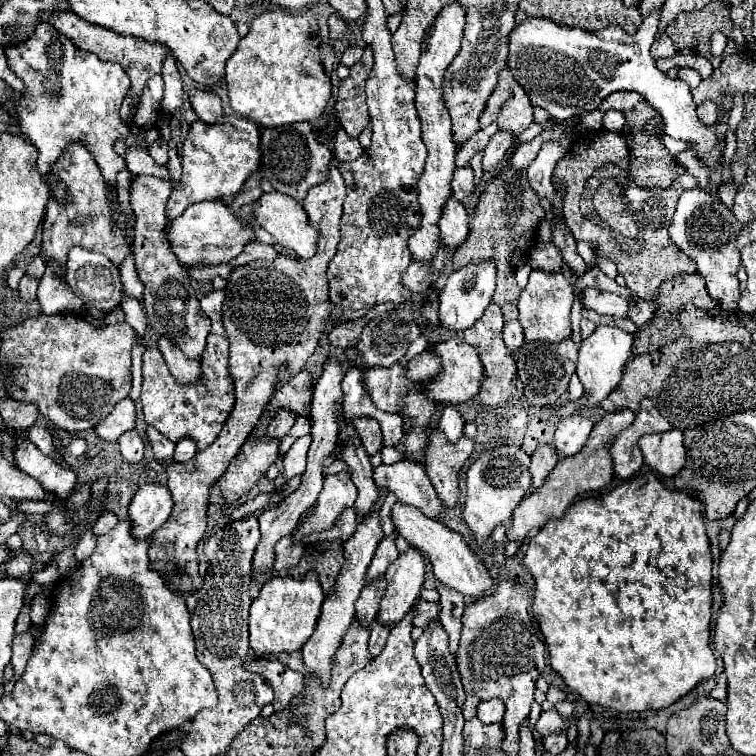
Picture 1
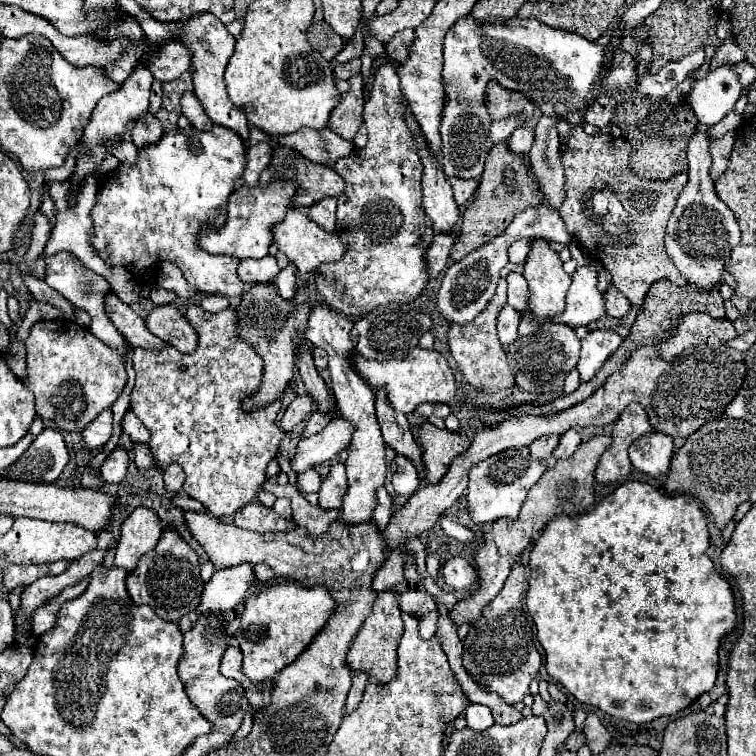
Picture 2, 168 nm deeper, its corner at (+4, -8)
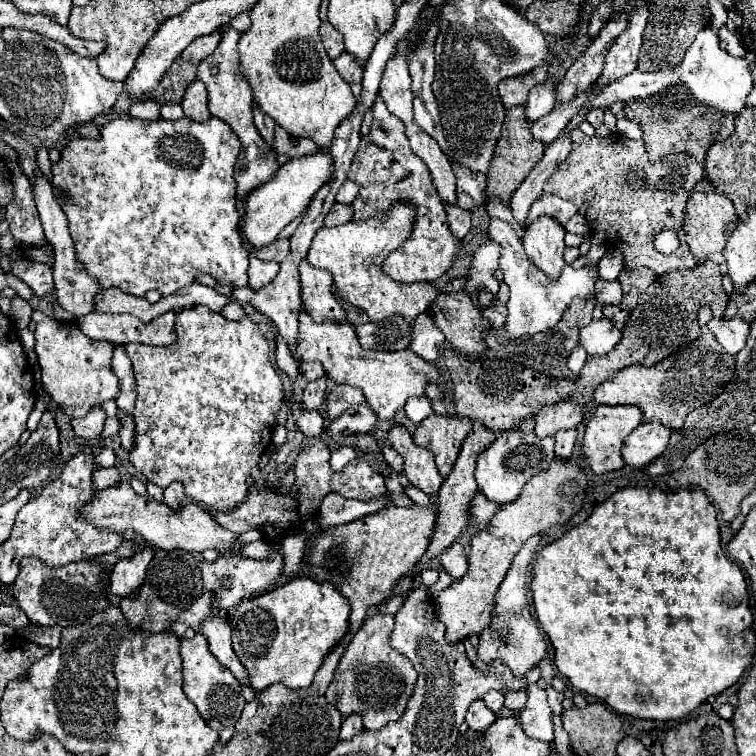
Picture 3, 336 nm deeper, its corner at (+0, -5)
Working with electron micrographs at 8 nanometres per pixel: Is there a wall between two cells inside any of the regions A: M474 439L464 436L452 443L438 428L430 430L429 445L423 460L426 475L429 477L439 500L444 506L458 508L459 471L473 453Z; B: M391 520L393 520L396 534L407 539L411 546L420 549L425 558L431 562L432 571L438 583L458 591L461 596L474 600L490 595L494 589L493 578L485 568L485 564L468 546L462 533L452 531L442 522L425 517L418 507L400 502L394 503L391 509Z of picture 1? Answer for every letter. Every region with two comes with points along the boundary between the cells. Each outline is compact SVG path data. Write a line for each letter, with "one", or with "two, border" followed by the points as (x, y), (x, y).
A: one
B: one

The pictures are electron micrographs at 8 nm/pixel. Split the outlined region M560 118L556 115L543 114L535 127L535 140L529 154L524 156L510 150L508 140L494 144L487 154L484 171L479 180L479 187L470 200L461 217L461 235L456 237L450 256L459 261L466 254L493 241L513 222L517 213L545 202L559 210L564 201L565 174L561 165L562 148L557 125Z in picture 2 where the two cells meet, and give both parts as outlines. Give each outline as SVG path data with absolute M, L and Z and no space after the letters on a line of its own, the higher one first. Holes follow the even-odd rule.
M543 114L535 127L535 140L527 154L527 161L544 194L544 202L555 210L559 210L565 196L561 135L557 129L560 120L556 115Z
M508 140L494 144L487 154L484 171L479 180L477 191L467 205L465 213L462 213L461 235L456 237L450 251L454 261L463 259L466 254L472 253L484 243L493 241L493 238L506 231L507 226L520 211L544 202L544 194L537 182L536 174L533 174L530 162L527 161L527 156L510 150Z

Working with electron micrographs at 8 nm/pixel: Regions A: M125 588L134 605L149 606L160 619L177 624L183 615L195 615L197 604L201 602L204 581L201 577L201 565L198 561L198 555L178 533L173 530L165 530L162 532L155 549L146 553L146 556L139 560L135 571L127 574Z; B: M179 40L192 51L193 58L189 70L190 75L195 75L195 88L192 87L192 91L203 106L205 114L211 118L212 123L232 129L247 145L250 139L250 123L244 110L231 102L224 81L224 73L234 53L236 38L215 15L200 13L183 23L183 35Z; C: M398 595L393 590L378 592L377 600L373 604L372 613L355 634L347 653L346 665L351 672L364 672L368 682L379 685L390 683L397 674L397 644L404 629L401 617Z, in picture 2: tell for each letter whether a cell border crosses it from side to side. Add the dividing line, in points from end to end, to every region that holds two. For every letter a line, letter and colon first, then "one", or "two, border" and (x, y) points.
A: one
B: one
C: one

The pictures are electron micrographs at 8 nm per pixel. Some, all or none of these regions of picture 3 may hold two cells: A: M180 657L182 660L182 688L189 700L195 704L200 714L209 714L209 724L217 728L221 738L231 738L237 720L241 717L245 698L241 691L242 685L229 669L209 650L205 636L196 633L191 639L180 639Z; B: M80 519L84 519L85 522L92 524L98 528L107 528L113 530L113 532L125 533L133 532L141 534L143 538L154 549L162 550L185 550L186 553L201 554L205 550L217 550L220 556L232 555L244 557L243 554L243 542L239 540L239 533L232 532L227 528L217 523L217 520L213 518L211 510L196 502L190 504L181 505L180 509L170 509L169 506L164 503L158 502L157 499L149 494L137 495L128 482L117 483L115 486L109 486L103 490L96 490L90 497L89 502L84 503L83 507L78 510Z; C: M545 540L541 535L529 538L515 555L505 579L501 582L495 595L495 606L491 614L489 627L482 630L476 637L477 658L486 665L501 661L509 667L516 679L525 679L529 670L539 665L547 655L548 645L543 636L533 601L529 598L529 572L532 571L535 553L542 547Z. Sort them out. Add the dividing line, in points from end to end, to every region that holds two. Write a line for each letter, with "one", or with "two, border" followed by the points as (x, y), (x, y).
A: one
B: one
C: one

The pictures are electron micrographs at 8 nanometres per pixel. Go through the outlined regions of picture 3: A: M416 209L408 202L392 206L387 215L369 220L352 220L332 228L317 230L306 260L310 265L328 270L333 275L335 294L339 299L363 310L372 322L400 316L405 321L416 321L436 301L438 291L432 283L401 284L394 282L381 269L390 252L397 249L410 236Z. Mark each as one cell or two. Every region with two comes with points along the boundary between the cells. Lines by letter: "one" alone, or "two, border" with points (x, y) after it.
A: one

